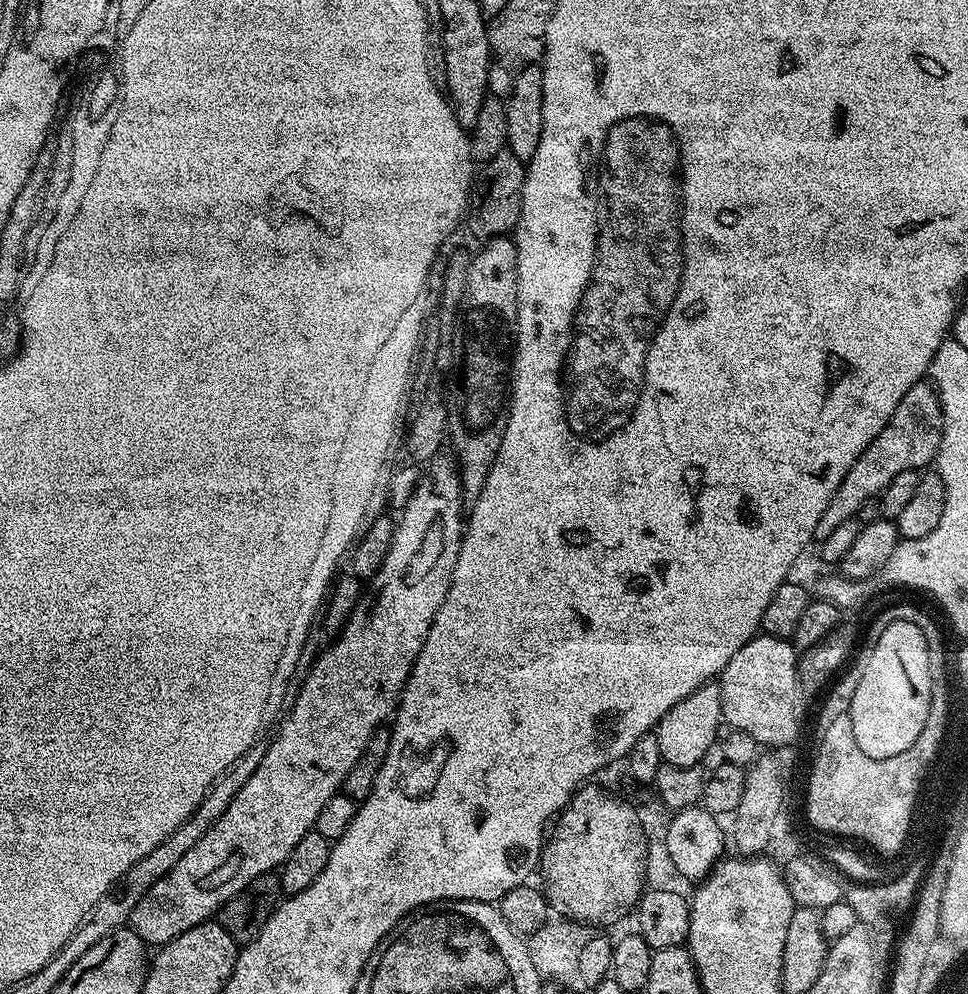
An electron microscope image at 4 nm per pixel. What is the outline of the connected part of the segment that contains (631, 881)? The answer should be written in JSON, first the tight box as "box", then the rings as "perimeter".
{"box":[538,782,648,926],"perimeter":[[[589,782],[573,794],[555,821],[556,829],[554,824],[550,835],[544,841],[538,865],[539,875],[544,875],[542,891],[548,897],[551,911],[570,920],[579,920],[585,926],[619,925],[640,903],[641,895],[646,888],[648,856],[644,853],[644,843],[638,842],[636,820],[630,818],[633,805],[620,797],[623,795],[605,788],[599,788],[596,782]]]}

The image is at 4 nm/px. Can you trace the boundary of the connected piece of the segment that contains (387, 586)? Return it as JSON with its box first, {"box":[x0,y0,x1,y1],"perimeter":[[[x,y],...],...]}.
{"box":[130,459,466,945],"perimeter":[[[437,459],[431,465],[433,468],[426,472],[426,478],[421,479],[420,485],[416,487],[414,494],[410,498],[410,502],[402,509],[401,516],[404,517],[399,517],[392,545],[382,562],[382,566],[375,574],[376,581],[371,585],[373,588],[369,592],[367,589],[361,595],[356,608],[348,616],[348,621],[340,629],[338,638],[329,643],[333,644],[313,664],[311,661],[310,667],[299,685],[296,699],[283,719],[279,721],[279,724],[281,724],[280,729],[276,732],[276,737],[267,741],[268,749],[266,754],[262,754],[262,762],[258,762],[258,770],[254,770],[254,774],[250,774],[250,778],[247,779],[246,786],[242,786],[242,790],[238,790],[238,794],[234,794],[230,806],[224,808],[222,818],[218,818],[218,822],[214,822],[214,826],[210,826],[210,830],[206,830],[206,834],[202,834],[202,838],[198,838],[198,842],[194,842],[194,846],[190,846],[190,850],[186,850],[186,854],[182,854],[182,858],[179,860],[178,866],[174,866],[174,870],[170,870],[170,874],[166,874],[166,878],[158,878],[158,882],[154,882],[154,886],[150,886],[150,890],[146,890],[142,902],[138,902],[138,906],[134,906],[130,927],[132,931],[138,934],[138,938],[144,940],[145,945],[166,945],[174,938],[178,938],[178,934],[182,934],[186,930],[194,930],[194,926],[199,924],[209,923],[219,913],[220,907],[230,898],[238,895],[251,880],[259,876],[265,876],[267,872],[276,872],[283,865],[284,859],[290,854],[290,850],[294,850],[294,846],[298,846],[298,842],[302,842],[302,838],[307,832],[315,829],[316,819],[322,810],[322,806],[326,806],[326,802],[330,802],[330,798],[343,789],[346,774],[350,774],[354,762],[358,762],[358,758],[362,758],[362,750],[366,750],[366,746],[370,742],[372,735],[376,733],[376,729],[381,727],[395,713],[396,705],[400,702],[400,695],[404,693],[408,675],[412,673],[414,662],[422,650],[422,642],[426,642],[426,634],[434,622],[434,614],[438,614],[438,610],[450,590],[454,566],[458,562],[458,554],[460,553],[460,541],[466,532],[466,524],[462,519],[462,513],[465,511],[466,505],[463,496],[460,495],[458,469],[451,459],[439,460]]]}

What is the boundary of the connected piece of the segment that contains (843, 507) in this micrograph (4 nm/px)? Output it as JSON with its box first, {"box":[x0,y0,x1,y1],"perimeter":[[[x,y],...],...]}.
{"box":[815,382,944,541],"perimeter":[[[921,382],[910,386],[906,390],[902,402],[898,402],[898,410],[888,419],[888,425],[862,450],[860,457],[854,462],[850,474],[842,478],[842,486],[830,498],[830,506],[818,518],[815,539],[817,541],[830,538],[830,534],[841,522],[853,519],[856,511],[862,506],[862,502],[879,497],[886,486],[896,475],[902,474],[902,470],[924,470],[935,461],[936,451],[940,448],[940,439],[944,429],[944,415],[940,409],[940,395],[936,393],[931,383]]]}

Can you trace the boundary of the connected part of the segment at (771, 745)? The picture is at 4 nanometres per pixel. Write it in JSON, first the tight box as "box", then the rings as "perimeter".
{"box":[718,634,806,750],"perimeter":[[[763,634],[753,636],[742,650],[738,650],[738,654],[734,654],[734,658],[730,658],[726,670],[718,677],[724,720],[735,731],[750,734],[757,745],[772,750],[794,743],[804,724],[806,703],[800,688],[797,661],[797,649],[789,641]]]}

